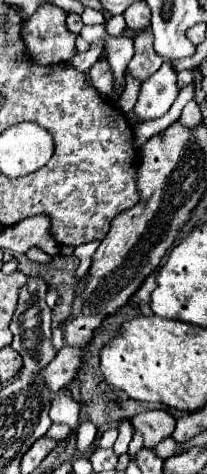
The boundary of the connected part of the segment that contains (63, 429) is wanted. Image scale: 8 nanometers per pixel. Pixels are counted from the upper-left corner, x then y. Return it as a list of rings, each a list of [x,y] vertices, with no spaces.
[[[52,424],[45,436],[58,441],[63,441],[63,439],[65,439],[69,433],[71,433],[71,429],[69,429],[67,425]]]

